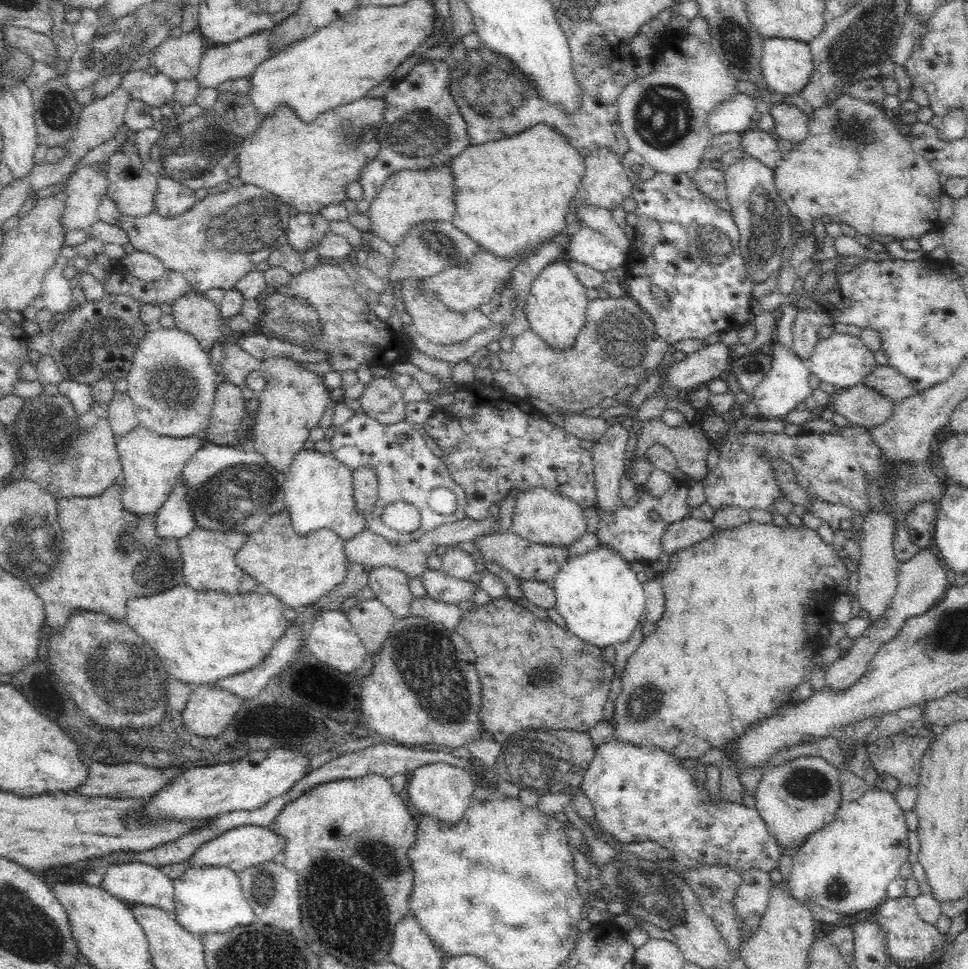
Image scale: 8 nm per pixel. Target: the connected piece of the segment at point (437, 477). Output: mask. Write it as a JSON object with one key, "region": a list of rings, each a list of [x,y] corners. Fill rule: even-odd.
{"region":[[[356,413],[343,426],[337,428],[334,436],[330,438],[331,454],[352,471],[362,468],[374,468],[378,477],[378,494],[374,508],[371,510],[373,517],[369,520],[367,529],[373,534],[382,536],[394,543],[409,543],[420,540],[428,532],[434,531],[442,524],[452,524],[465,517],[467,505],[464,489],[452,480],[446,465],[440,458],[432,454],[426,445],[424,436],[413,428],[413,424],[402,420],[396,424],[382,425],[365,413]],[[434,488],[448,488],[457,498],[456,512],[452,514],[438,514],[429,505],[430,492]],[[406,501],[418,507],[421,524],[415,532],[397,532],[384,524],[381,519],[384,508],[391,502]]]}

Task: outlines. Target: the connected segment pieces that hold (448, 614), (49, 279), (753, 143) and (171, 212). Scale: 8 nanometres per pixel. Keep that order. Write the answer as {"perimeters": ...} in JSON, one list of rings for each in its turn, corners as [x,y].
{"perimeters":[[[[428,595],[414,597],[409,602],[409,611],[412,616],[419,616],[452,630],[455,630],[456,625],[460,622],[462,612],[457,605],[434,600]]],[[[52,267],[42,280],[37,303],[59,317],[73,306],[72,289],[69,280],[62,275],[62,270]]],[[[750,129],[742,132],[741,146],[744,152],[750,153],[752,157],[762,161],[764,165],[775,168],[776,162],[783,158],[783,154],[778,149],[778,143],[774,136],[761,129]]],[[[157,175],[155,210],[162,217],[179,215],[189,208],[192,208],[192,205],[196,201],[195,192],[188,186],[181,184],[180,181],[172,177]]]]}

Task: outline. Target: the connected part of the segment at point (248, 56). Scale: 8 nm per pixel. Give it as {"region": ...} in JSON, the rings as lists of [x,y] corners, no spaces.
{"region":[[[274,28],[246,36],[241,40],[226,45],[210,45],[198,67],[198,72],[194,75],[194,79],[200,88],[216,88],[223,82],[234,80],[240,77],[248,77],[254,68],[258,67],[262,62],[270,58],[270,37]]]}

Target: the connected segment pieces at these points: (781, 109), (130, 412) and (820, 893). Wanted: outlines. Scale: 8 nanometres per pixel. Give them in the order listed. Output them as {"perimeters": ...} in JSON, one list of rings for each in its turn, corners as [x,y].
{"perimeters":[[[[774,103],[769,112],[774,118],[774,132],[782,139],[797,143],[808,136],[808,115],[795,105]]],[[[115,392],[108,406],[108,421],[116,440],[139,425],[134,402],[127,393]]],[[[870,786],[860,798],[849,803],[840,803],[834,820],[808,836],[806,842],[793,853],[788,894],[809,909],[807,901],[843,916],[878,908],[888,898],[887,887],[899,878],[900,869],[910,854],[905,811],[896,803],[895,794]]]]}

